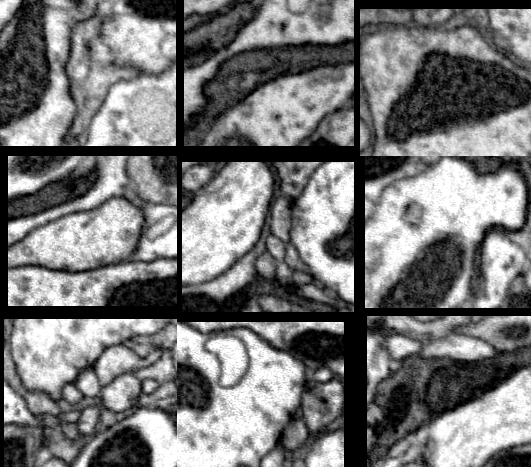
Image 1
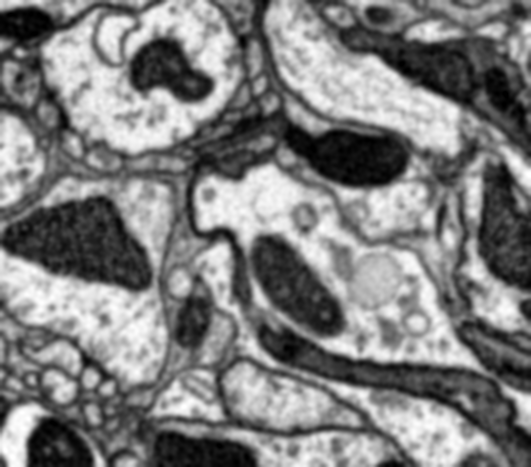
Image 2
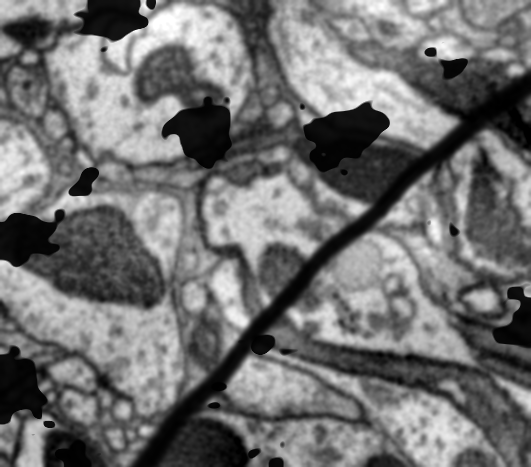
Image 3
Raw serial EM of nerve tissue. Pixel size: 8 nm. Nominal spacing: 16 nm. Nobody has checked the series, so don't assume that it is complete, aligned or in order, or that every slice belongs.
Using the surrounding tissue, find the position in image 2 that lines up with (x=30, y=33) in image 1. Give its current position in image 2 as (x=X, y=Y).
(x=498, y=198)

